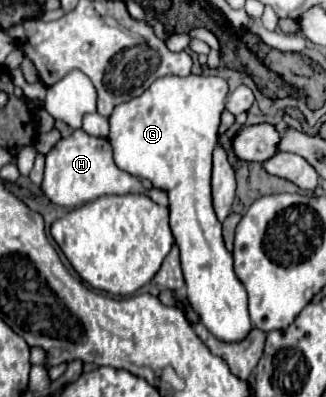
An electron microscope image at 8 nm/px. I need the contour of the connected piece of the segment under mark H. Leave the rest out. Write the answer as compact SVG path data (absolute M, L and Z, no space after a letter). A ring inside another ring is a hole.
M73 130L71 136L61 138L45 156L45 172L41 182L43 194L57 206L77 208L103 194L129 194L141 192L141 180L117 168L113 162L111 144L105 138L95 138L83 130Z

